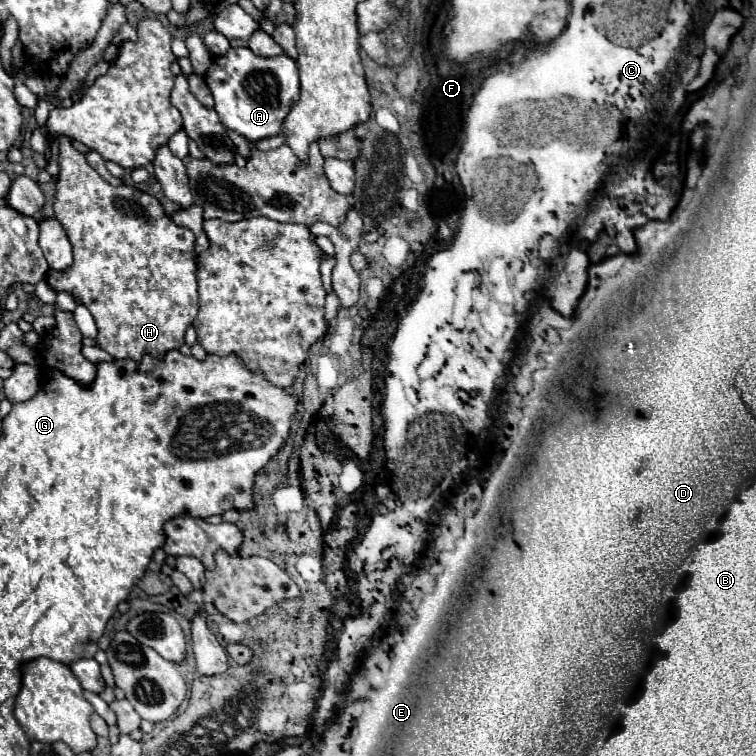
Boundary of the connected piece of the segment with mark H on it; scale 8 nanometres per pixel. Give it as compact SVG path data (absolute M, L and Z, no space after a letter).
M55 137L59 141L59 177L57 177L57 185L55 185L55 202L53 205L54 216L61 221L61 225L65 227L65 231L69 239L71 239L72 251L73 251L73 265L65 271L53 271L49 269L47 271L47 277L45 281L51 285L51 289L55 289L57 293L59 291L65 291L65 293L71 293L75 297L75 301L79 305L85 305L95 323L97 323L97 345L101 349L105 349L107 353L111 353L115 359L133 359L133 361L141 361L141 355L149 353L153 357L163 357L169 349L179 349L183 339L185 339L185 331L187 331L187 325L197 317L197 307L199 307L199 295L197 295L197 267L195 267L195 249L193 249L193 241L195 241L195 235L185 229L185 227L177 227L169 215L165 215L163 207L159 205L159 201L139 189L133 189L129 185L121 185L121 187L113 187L109 185L107 181L101 179L101 175L91 169L83 157L83 153L75 151L71 141L67 137Z

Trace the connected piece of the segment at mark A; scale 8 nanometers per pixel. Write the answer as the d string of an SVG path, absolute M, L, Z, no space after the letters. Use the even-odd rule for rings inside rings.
M229 49L225 55L215 57L205 81L215 97L215 111L221 117L221 123L253 143L275 137L281 131L283 121L299 95L297 63L291 57L259 57L249 49Z

